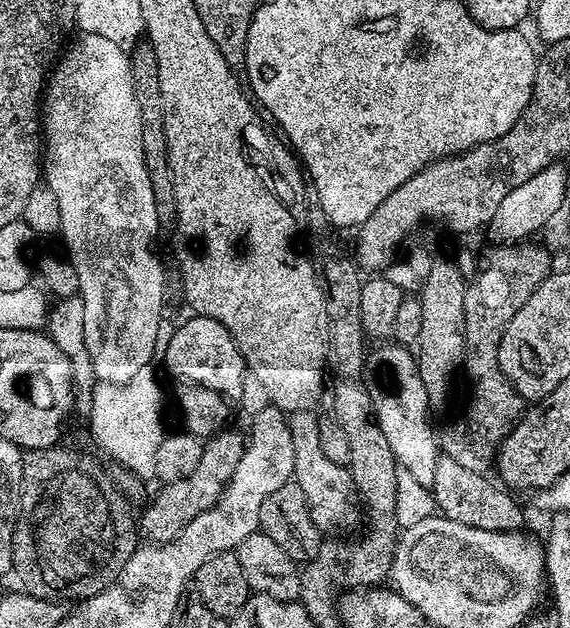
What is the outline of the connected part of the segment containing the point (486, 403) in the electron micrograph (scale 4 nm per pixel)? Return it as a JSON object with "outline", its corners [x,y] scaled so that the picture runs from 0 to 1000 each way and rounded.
{"outline":[[[881,387],[860,403],[860,411],[853,416],[853,424],[840,427],[832,439],[839,443],[839,452],[832,460],[825,460],[823,479],[814,479],[816,506],[823,511],[823,546],[825,567],[818,573],[825,580],[825,594],[830,596],[832,607],[839,607],[840,634],[832,639],[828,654],[832,658],[832,683],[825,683],[825,702],[832,709],[796,709],[796,715],[811,715],[811,728],[800,729],[800,737],[814,744],[828,744],[840,750],[858,748],[870,728],[870,717],[879,709],[888,691],[902,680],[902,672],[916,662],[919,656],[919,637],[902,619],[896,610],[879,591],[874,576],[874,549],[879,545],[879,533],[888,516],[902,502],[926,481],[928,471],[942,460],[942,449],[954,446],[967,435],[965,404],[958,401],[949,389],[926,390],[930,387]]]}

